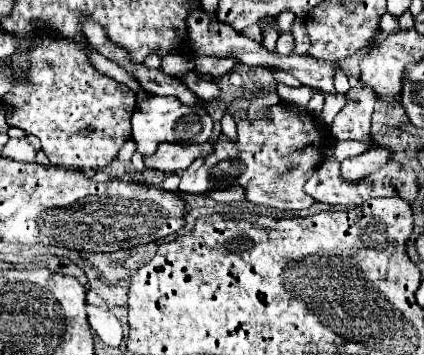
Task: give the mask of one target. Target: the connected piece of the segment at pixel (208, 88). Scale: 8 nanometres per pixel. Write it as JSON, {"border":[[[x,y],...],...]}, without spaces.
{"border":[[[194,71],[186,73],[186,75],[182,77],[182,83],[184,83],[196,97],[200,97],[200,99],[204,99],[204,101],[210,101],[210,99],[214,99],[214,97],[220,95],[220,91],[218,91],[218,87],[216,87],[214,81],[200,79]]]}

